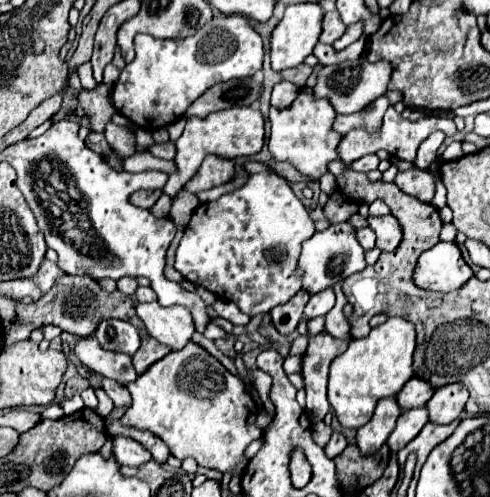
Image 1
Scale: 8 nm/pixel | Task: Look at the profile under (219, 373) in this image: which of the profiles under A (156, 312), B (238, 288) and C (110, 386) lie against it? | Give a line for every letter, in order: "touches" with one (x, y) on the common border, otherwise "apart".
A: touches (181, 347)
B: apart
C: touches (130, 395)

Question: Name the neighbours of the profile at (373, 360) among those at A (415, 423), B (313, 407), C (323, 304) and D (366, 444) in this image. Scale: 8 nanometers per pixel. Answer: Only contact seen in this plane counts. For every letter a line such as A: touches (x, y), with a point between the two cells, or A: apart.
A: apart
B: touches (328, 372)
C: apart
D: touches (374, 410)

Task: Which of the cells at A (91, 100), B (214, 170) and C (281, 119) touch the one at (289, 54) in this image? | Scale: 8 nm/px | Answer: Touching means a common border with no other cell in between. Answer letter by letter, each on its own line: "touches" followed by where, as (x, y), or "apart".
A: apart
B: apart
C: apart

